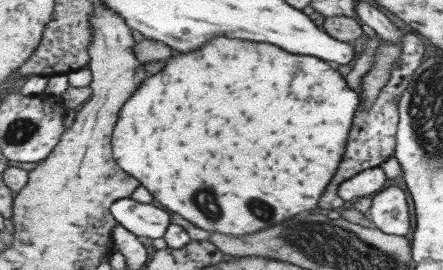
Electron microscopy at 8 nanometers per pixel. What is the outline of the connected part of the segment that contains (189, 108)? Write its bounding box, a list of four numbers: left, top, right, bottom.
[112,38,359,236]

